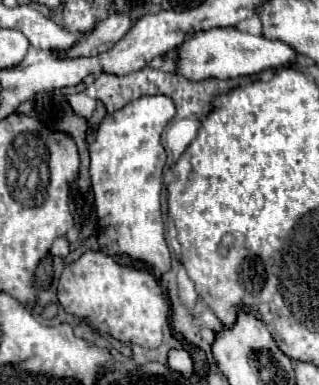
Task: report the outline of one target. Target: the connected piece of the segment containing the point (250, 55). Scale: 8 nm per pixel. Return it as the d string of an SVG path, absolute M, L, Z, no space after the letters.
M233 26L211 28L189 32L183 44L177 48L177 74L187 80L207 80L207 78L239 78L257 74L267 68L279 68L295 62L295 50L279 40L267 40L263 36L253 36L241 32Z

